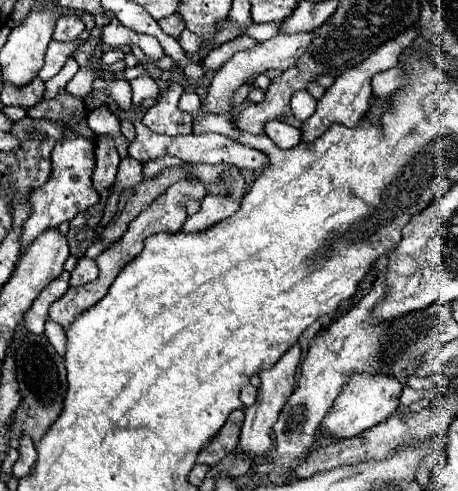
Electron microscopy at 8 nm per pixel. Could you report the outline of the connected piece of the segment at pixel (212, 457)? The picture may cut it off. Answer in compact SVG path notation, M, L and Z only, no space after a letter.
M233 410L227 424L221 428L221 432L213 438L213 442L207 444L205 450L201 450L201 454L197 456L197 462L213 466L221 458L225 458L229 452L233 452L237 448L237 442L239 442L239 432L241 432L243 418L245 418L243 410Z

